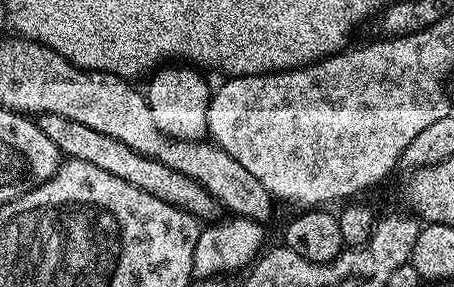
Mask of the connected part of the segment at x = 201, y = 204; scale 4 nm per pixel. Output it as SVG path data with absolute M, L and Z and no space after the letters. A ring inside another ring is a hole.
M57 113L40 114L35 121L41 128L41 132L45 133L45 136L48 136L53 144L56 144L62 155L94 164L97 168L112 173L113 176L121 176L121 180L189 212L194 218L215 220L220 217L220 202L208 190L201 188L201 184L197 184L197 180L177 172L169 164L161 164L161 160L153 160L149 156L129 148L129 144L117 140L116 137L106 136L105 133L98 132L97 129L88 128L85 124L78 123L77 120L58 116Z

